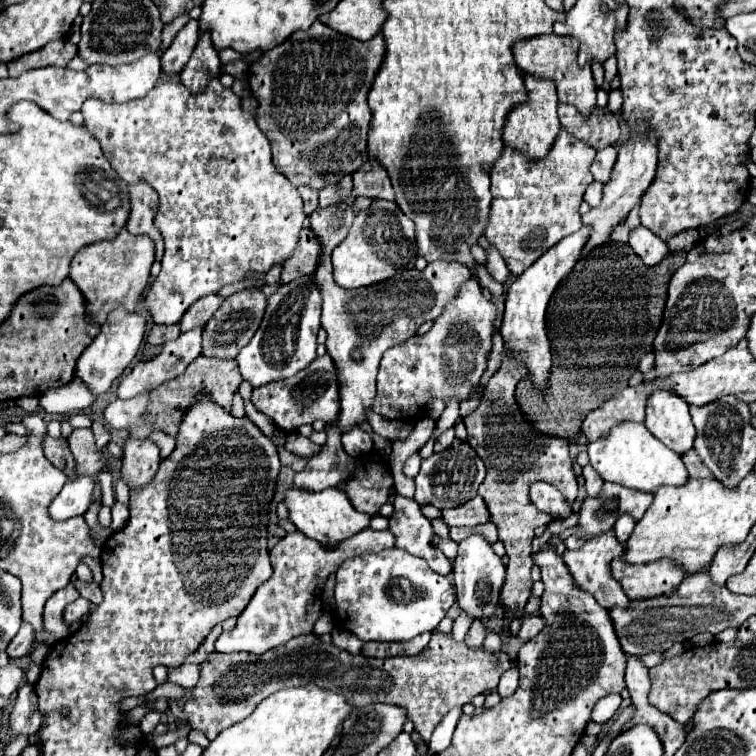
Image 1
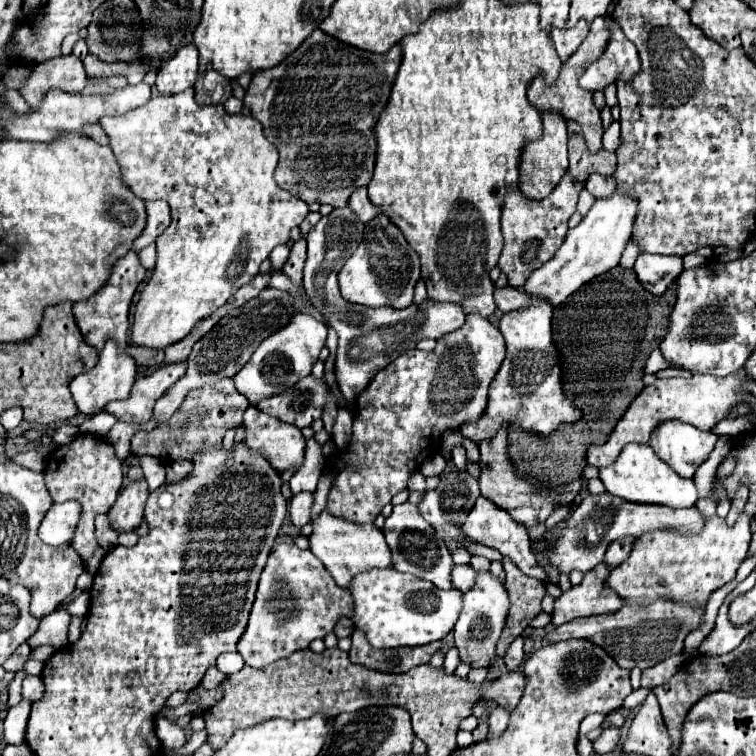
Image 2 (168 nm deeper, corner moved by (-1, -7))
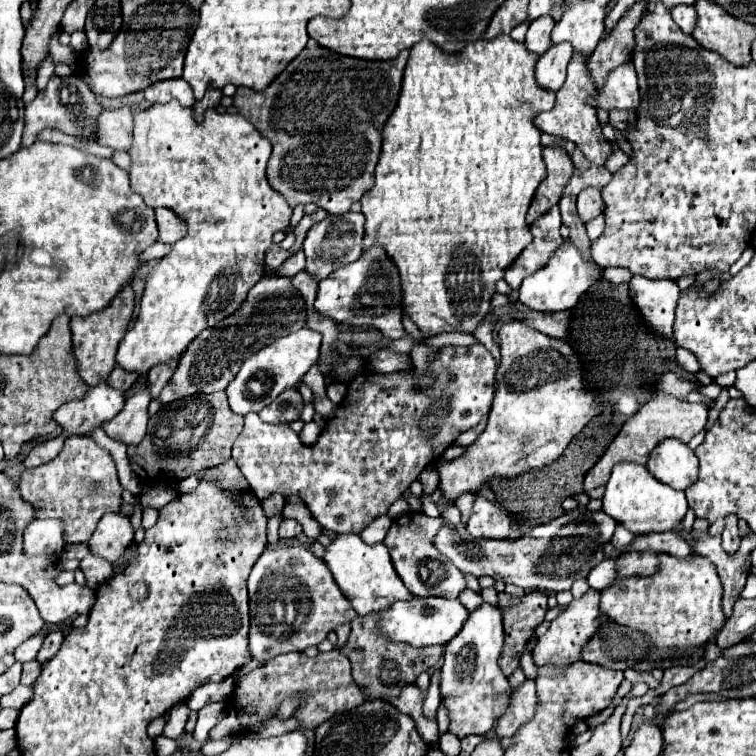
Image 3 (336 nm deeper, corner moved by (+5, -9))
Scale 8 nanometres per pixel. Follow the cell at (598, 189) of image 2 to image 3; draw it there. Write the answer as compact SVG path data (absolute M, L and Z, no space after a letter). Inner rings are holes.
M584 189L578 195L576 207L578 207L578 213L580 213L580 221L588 223L604 211L604 201L602 201L602 195L598 193L598 189Z

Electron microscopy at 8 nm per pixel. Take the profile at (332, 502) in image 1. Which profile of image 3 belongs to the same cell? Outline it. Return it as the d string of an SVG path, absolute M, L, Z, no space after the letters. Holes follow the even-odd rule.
M338 535L334 543L326 547L324 561L358 615L370 615L376 611L390 609L396 601L412 601L412 593L400 581L390 561L388 549L382 543L364 545L358 535Z

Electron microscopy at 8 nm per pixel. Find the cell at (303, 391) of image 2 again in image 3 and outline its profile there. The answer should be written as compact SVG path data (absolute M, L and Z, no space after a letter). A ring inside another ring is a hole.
M286 389L284 393L280 393L280 397L276 397L276 401L272 401L272 405L264 407L258 415L264 423L292 423L300 417L302 407L304 403L298 389Z

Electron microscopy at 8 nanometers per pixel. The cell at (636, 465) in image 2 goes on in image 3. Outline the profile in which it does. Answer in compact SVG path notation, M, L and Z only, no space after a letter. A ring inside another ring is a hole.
M620 463L612 469L602 503L604 503L602 511L608 513L612 519L620 521L620 525L634 535L672 531L688 511L688 501L684 491L674 491L672 487L662 485L658 479L654 479L648 473L646 467L632 463Z

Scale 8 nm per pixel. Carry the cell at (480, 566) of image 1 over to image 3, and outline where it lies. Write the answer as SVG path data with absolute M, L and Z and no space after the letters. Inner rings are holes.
M484 603L480 609L472 611L462 631L444 647L444 663L440 669L440 697L450 717L448 733L464 739L466 735L486 735L494 729L508 701L512 697L512 687L508 677L498 667L498 657L504 645L502 615L498 607Z

